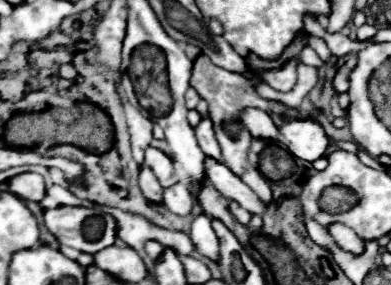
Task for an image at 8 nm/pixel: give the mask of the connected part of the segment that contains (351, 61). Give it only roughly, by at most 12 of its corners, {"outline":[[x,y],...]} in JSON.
{"outline":[[357,53],[345,55],[337,67],[333,87],[337,93],[349,89],[349,73],[357,67]]}

